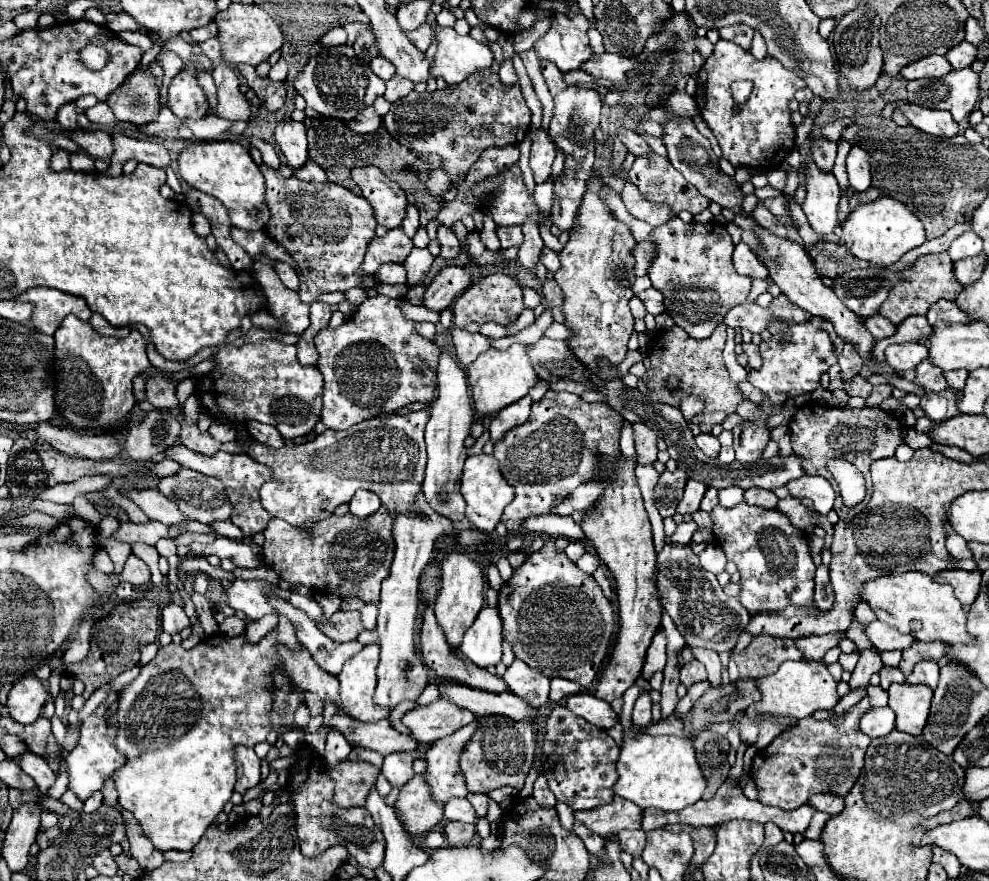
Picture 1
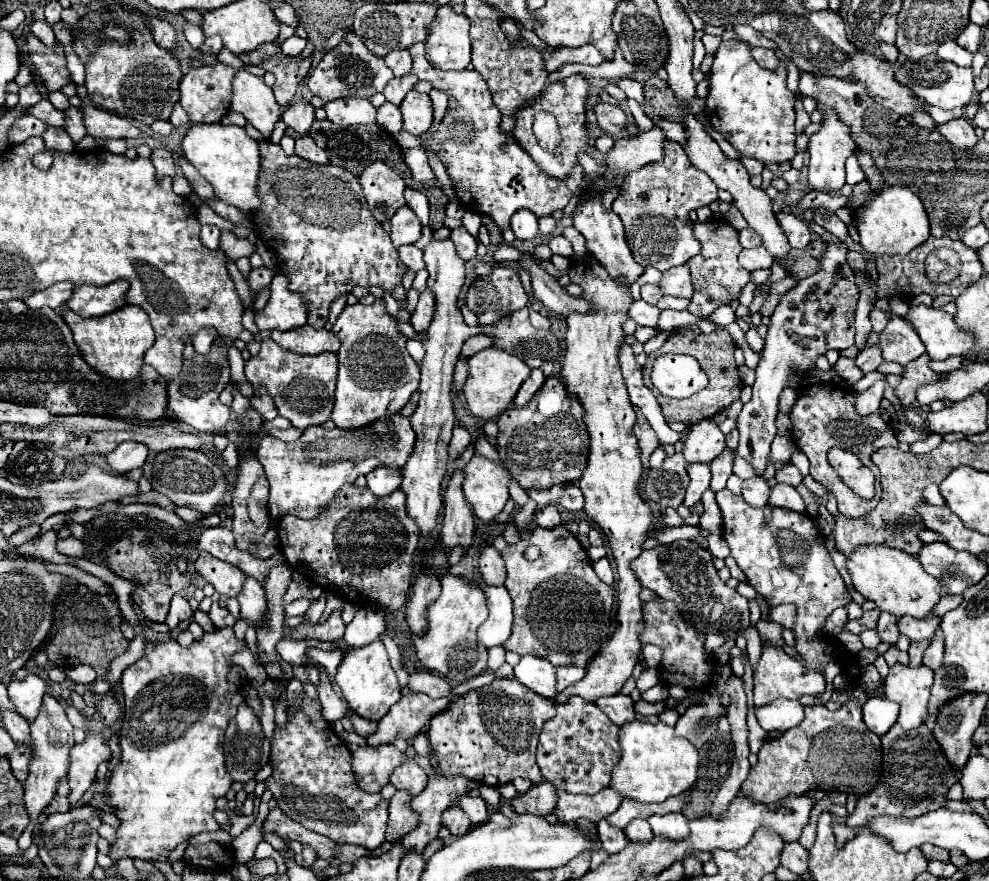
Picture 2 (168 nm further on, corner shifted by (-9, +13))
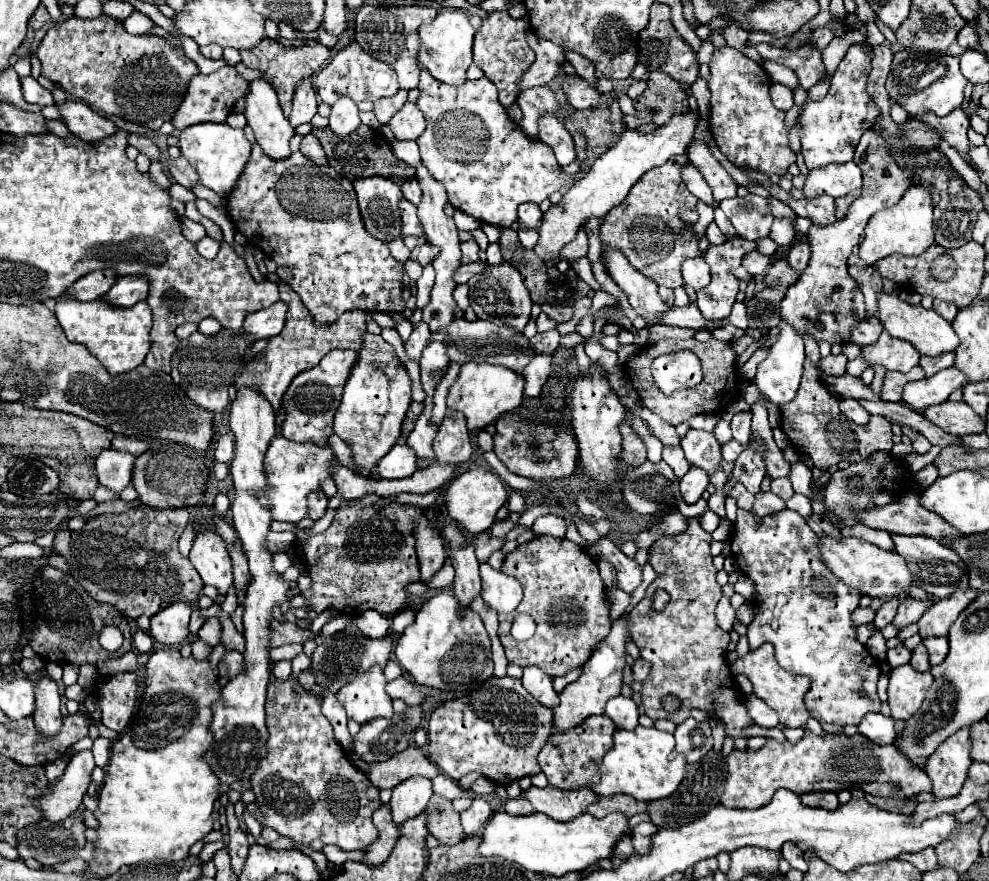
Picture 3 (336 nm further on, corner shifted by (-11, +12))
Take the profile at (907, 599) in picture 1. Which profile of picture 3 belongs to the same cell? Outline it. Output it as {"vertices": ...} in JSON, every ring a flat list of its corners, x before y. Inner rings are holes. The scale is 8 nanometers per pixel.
{"vertices":[[822,537,820,545,822,545,824,563,846,585,858,589,864,595,870,595,872,599,882,599,882,601,910,599,908,589,914,587,914,577,906,565,904,557,898,557,894,551,884,551,858,537,844,537,840,541]]}

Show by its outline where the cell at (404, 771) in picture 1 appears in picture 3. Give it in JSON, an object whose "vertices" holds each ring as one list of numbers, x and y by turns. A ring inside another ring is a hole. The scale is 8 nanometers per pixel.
{"vertices":[[410,777,406,783,392,789,392,817,396,823,404,823,410,817,416,817,426,809,426,803,432,797,432,783,426,777]]}

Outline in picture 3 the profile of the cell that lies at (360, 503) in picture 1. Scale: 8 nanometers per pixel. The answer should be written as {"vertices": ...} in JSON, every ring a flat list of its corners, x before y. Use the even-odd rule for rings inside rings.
{"vertices":[[396,443,376,467,382,479,404,479,416,471,416,453,406,443]]}

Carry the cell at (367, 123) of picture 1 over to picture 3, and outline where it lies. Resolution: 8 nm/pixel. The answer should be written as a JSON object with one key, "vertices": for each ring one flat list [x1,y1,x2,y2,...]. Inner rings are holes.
{"vertices":[[348,97,338,99,332,105,332,113,330,113,330,129,344,137,348,133,352,133,356,127,360,125,360,111,358,105,354,101,350,101]]}

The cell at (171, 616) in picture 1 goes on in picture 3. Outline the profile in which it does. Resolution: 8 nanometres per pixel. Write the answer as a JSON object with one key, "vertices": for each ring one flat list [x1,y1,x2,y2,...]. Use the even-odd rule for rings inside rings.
{"vertices":[[178,601,166,607,162,613,154,615,150,635,166,647,174,647,188,637,188,621,190,621,192,607,184,601]]}

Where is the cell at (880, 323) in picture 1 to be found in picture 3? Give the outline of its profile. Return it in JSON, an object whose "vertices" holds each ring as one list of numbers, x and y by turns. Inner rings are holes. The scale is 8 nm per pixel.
{"vertices":[[874,315,874,317,870,317,868,321,862,321,862,323,858,323,858,327,852,329,852,339,850,339,850,341,852,341,852,343,858,343,860,347,872,345,874,341,878,341,880,333,882,333,882,323,880,323,878,317]]}

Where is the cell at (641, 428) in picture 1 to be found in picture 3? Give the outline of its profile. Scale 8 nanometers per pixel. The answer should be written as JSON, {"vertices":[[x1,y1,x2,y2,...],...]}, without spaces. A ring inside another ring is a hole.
{"vertices":[[628,421,620,425,620,433,622,433,622,461,628,467,642,465,646,461,646,445,642,437,630,427]]}

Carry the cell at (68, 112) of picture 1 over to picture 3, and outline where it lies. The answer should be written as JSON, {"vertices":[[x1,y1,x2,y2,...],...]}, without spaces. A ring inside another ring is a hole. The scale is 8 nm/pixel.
{"vertices":[[24,77,22,79,22,91,24,91,24,99,28,103,38,103,38,105,54,105,54,97,48,89,44,89,36,79,32,77]]}

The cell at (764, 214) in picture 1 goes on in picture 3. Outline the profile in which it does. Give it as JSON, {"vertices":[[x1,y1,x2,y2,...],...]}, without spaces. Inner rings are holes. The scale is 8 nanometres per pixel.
{"vertices":[[802,241,800,243,794,243,790,247,790,251,788,251,788,263,794,269,804,271,806,265,808,265,808,261,810,261,810,247,808,247,808,243,802,243]]}

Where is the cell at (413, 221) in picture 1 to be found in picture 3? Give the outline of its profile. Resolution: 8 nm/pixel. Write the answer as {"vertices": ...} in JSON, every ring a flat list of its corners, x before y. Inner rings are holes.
{"vertices":[[414,177,402,183,402,193,404,193,404,197,406,197,408,201,412,201,414,205,418,205,418,203,420,203,422,191,420,191,420,185,418,185,418,181,416,181]]}

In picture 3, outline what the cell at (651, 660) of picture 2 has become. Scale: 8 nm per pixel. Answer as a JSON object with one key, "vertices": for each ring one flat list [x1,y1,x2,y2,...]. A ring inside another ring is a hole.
{"vertices":[[636,659,636,661,634,661,632,671,634,671,634,679,636,679,636,681,644,681,644,679,648,677,650,663,648,663,648,661,644,661,644,659]]}

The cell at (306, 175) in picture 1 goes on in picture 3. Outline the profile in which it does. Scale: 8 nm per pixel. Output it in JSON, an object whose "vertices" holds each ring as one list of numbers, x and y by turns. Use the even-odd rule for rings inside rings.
{"vertices":[[312,133,302,139,300,151,302,151,310,161,314,161,316,165,326,165,326,155,322,153,322,145,320,145,320,141,318,141]]}

